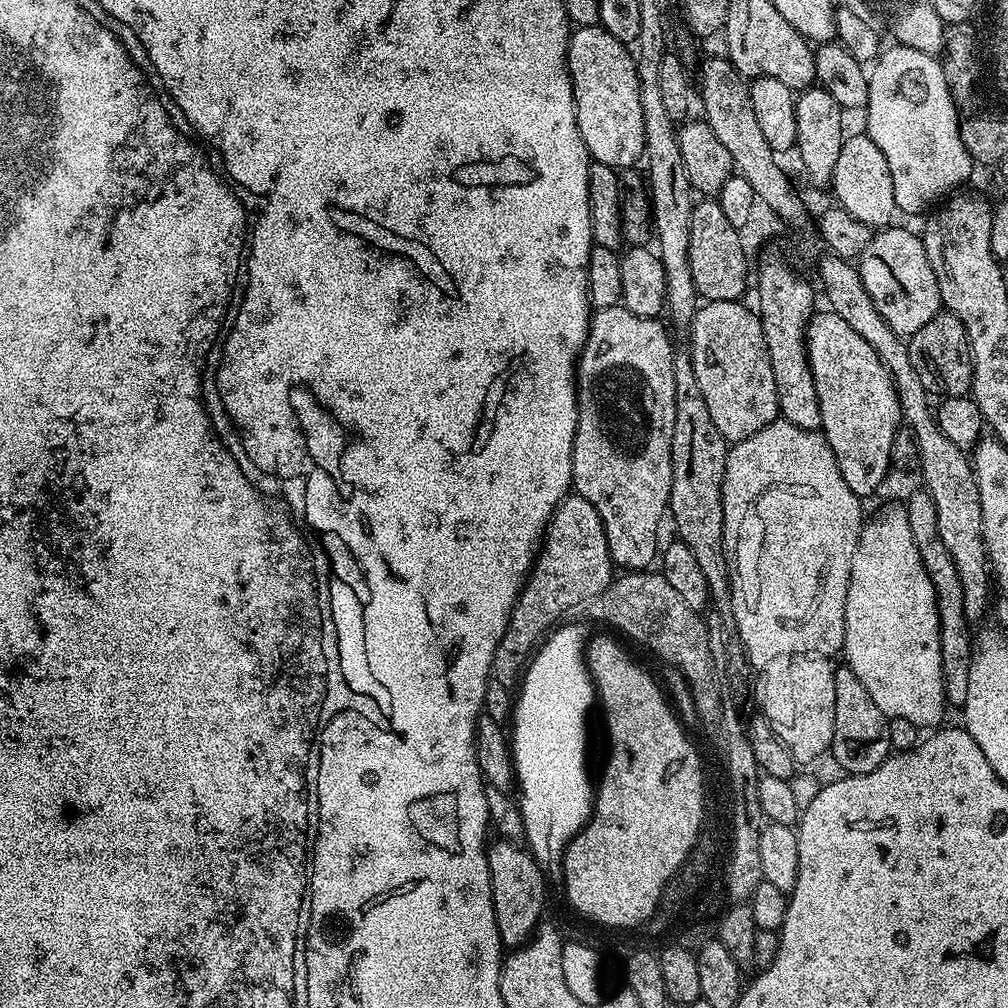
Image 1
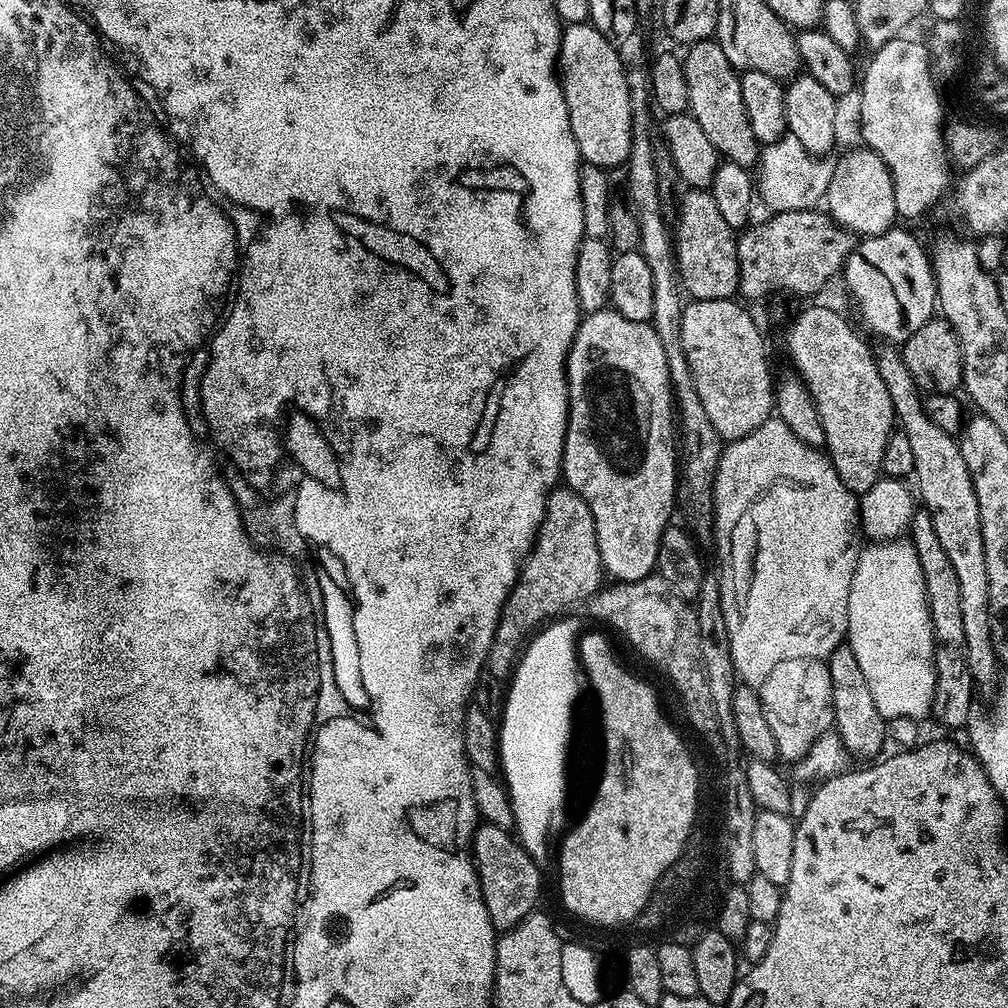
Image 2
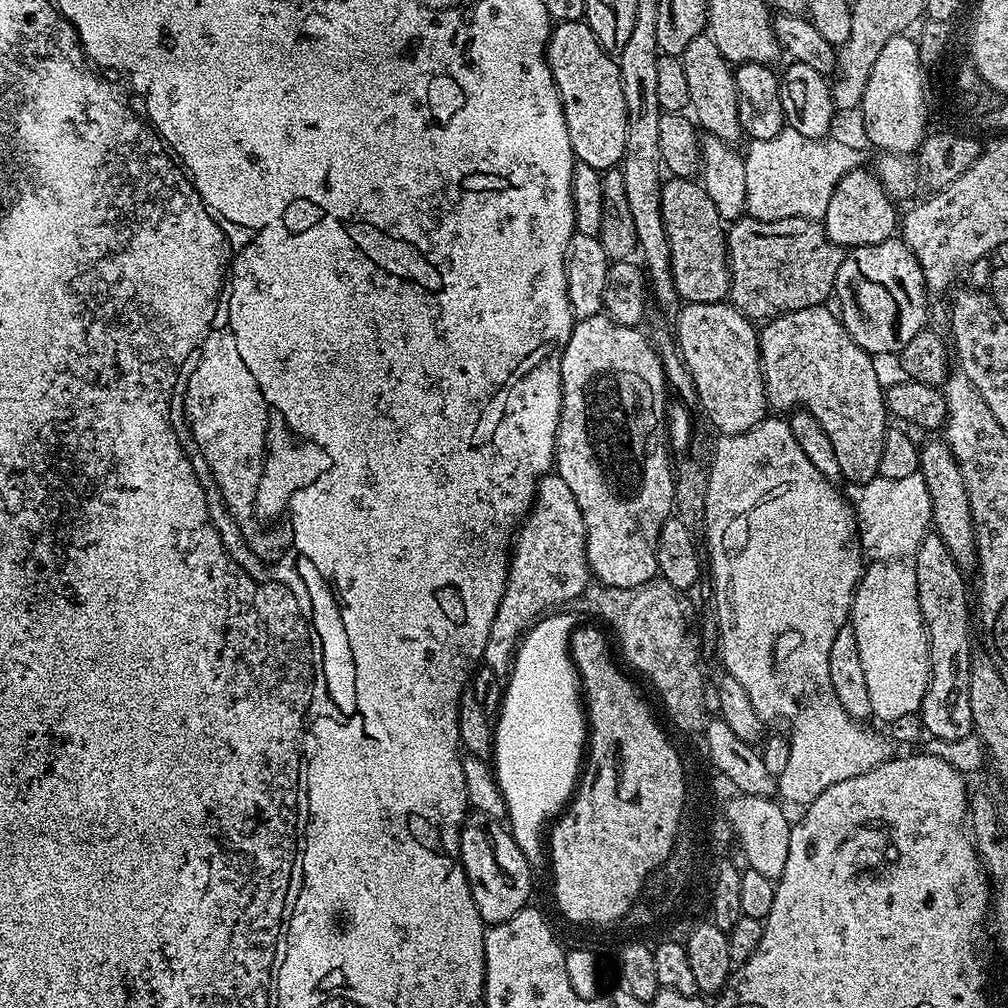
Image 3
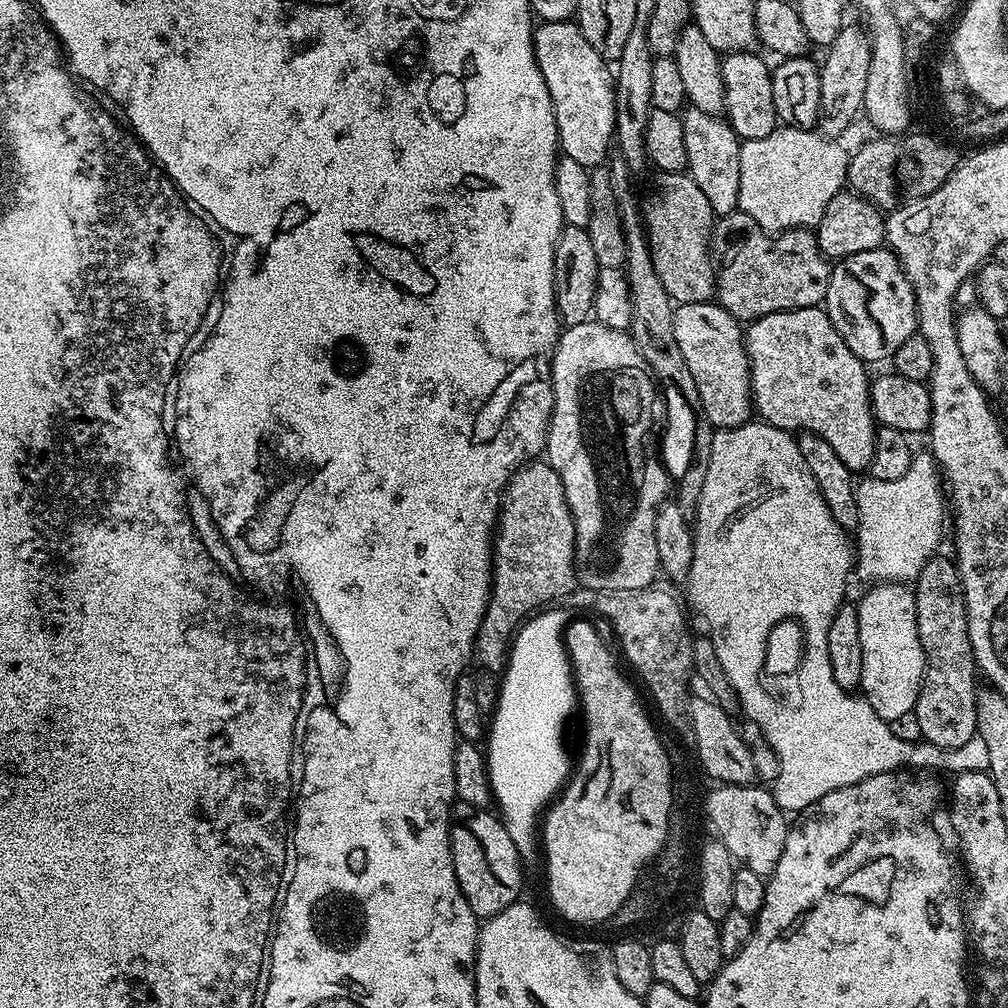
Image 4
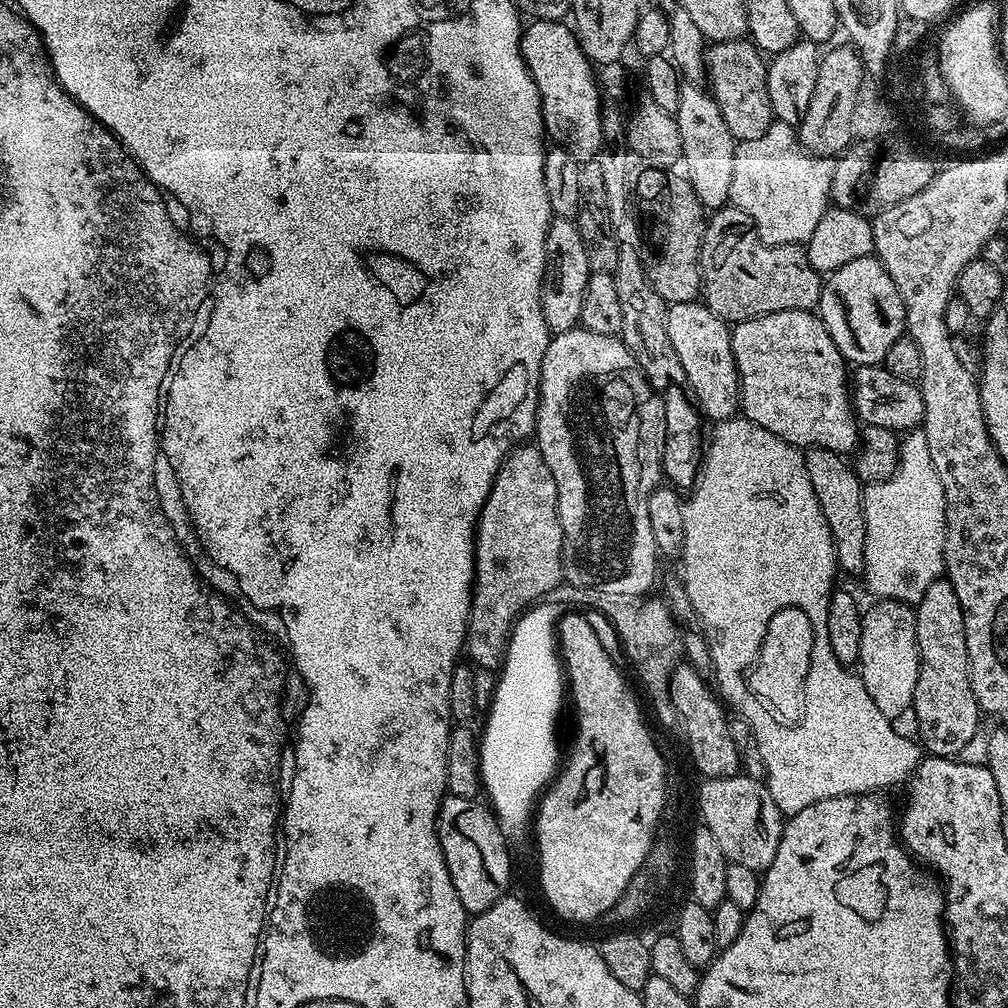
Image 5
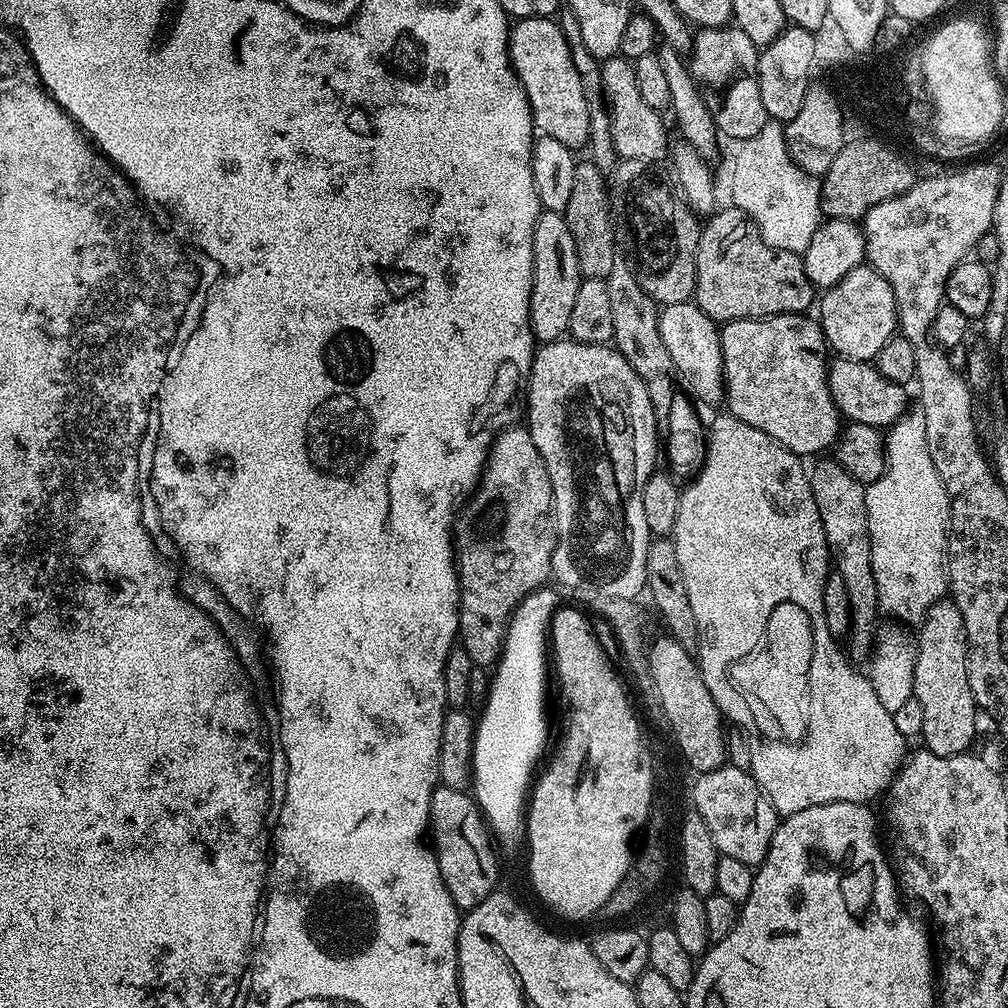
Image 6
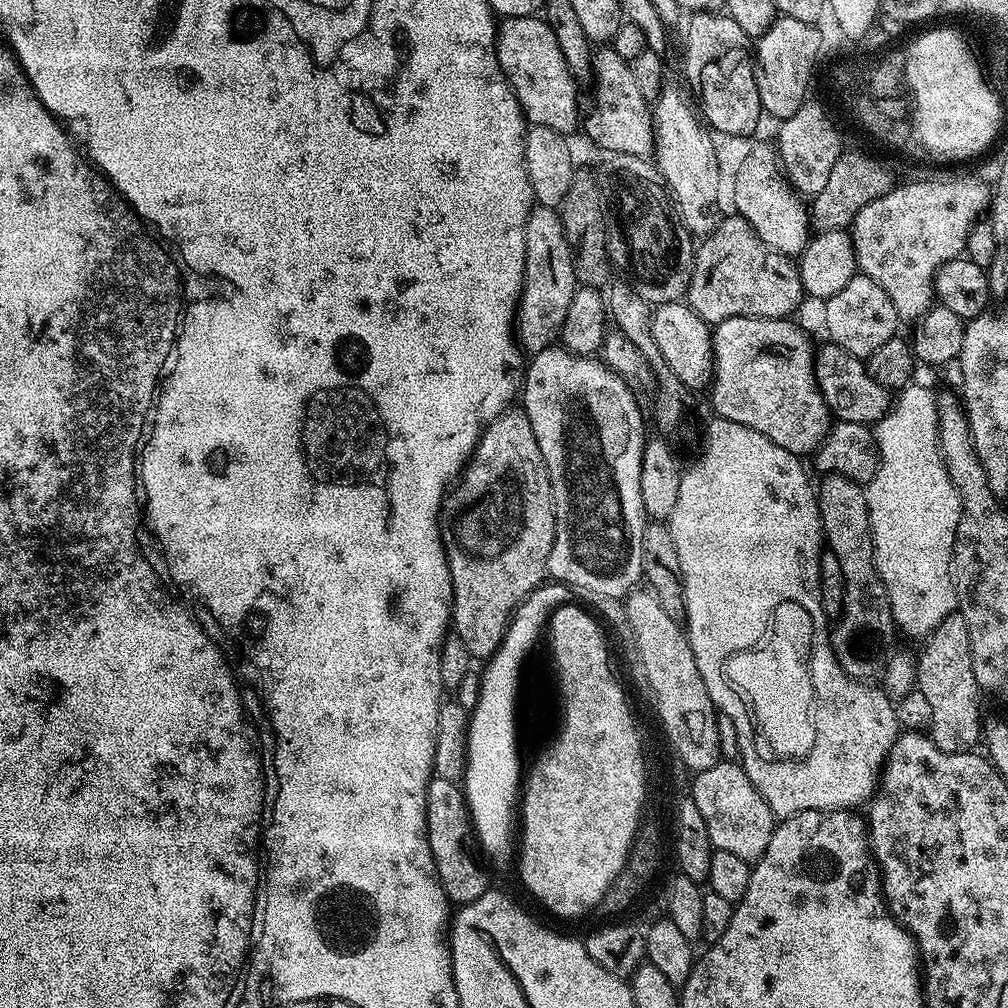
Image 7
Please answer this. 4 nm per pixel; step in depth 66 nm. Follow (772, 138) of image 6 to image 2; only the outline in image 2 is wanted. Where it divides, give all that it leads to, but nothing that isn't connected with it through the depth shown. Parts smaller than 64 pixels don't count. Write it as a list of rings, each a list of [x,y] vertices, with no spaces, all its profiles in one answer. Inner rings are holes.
[[[785,134],[776,143],[765,145],[756,170],[756,190],[760,199],[772,212],[797,212],[802,209],[815,209],[827,197],[830,178],[833,177],[835,161],[831,157],[818,157],[810,154],[798,138]]]

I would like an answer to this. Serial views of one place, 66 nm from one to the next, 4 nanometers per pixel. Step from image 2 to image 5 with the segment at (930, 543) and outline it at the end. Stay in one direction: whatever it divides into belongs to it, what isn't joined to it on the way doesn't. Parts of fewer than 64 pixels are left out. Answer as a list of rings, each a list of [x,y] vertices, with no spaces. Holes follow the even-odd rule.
[[[946,578],[930,582],[926,594],[915,605],[916,641],[920,651],[918,686],[914,686],[911,708],[918,714],[919,739],[933,756],[959,757],[966,742],[981,727],[982,713],[974,698],[968,673],[966,626],[958,594]]]

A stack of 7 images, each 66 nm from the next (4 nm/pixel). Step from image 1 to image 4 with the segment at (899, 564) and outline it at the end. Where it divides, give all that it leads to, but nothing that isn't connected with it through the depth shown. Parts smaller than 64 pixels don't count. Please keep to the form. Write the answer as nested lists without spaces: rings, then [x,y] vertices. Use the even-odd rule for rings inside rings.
[[[876,582],[861,600],[858,600],[858,634],[862,638],[862,696],[874,708],[874,713],[885,721],[915,709],[920,693],[920,683],[924,681],[924,651],[918,638],[918,618],[916,617],[916,594],[909,585]]]

